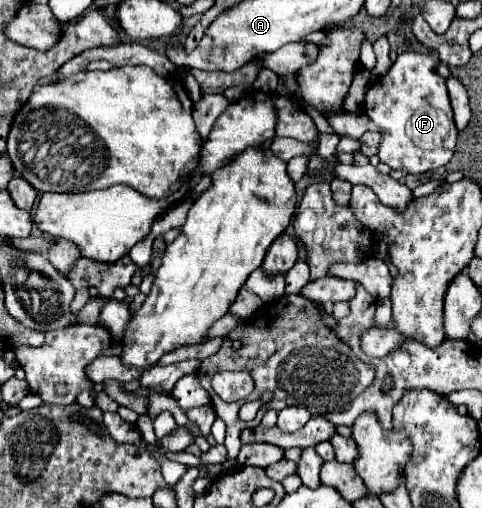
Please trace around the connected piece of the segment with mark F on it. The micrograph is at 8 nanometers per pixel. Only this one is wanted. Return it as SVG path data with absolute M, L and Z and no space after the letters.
M404 51L404 53L400 53L398 63L394 63L390 67L390 71L384 77L376 79L372 83L372 87L366 91L364 111L380 127L378 157L382 163L390 165L392 169L404 169L412 175L428 173L428 171L434 171L434 169L446 165L450 161L450 157L454 155L458 129L454 125L446 83L444 83L444 77L440 77L436 73L436 63L438 63L436 51L432 51L428 55Z

